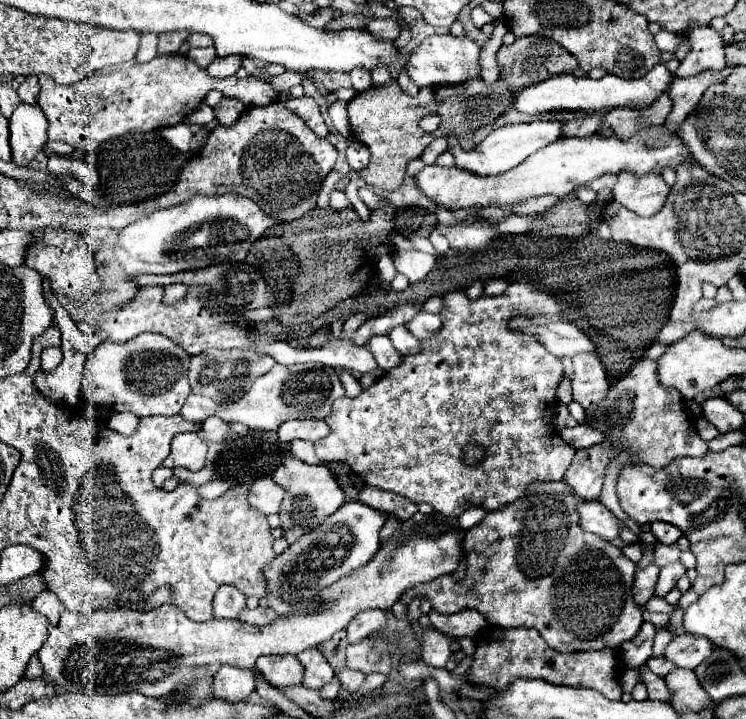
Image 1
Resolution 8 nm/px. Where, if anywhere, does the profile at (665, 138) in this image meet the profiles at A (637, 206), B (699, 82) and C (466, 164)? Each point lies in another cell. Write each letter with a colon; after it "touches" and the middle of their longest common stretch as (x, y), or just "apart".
A: touches (638, 174)
B: touches (670, 131)
C: touches (508, 170)

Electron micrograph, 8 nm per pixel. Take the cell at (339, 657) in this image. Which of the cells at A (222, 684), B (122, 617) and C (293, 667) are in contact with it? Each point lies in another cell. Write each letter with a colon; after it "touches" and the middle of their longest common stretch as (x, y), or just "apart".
A: apart
B: touches (329, 638)
C: apart

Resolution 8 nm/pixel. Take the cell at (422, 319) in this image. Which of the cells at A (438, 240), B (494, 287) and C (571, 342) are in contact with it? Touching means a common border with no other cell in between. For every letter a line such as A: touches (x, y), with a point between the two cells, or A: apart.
A: apart
B: apart
C: apart

